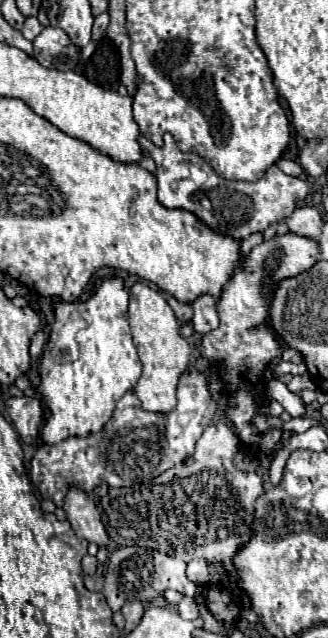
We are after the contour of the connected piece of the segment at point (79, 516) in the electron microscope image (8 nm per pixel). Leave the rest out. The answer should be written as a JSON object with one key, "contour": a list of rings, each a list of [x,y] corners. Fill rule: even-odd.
{"contour":[[[71,489],[65,497],[63,509],[77,537],[85,541],[93,541],[99,547],[109,547],[109,535],[101,523],[99,511],[91,495],[87,495],[81,489]]]}

